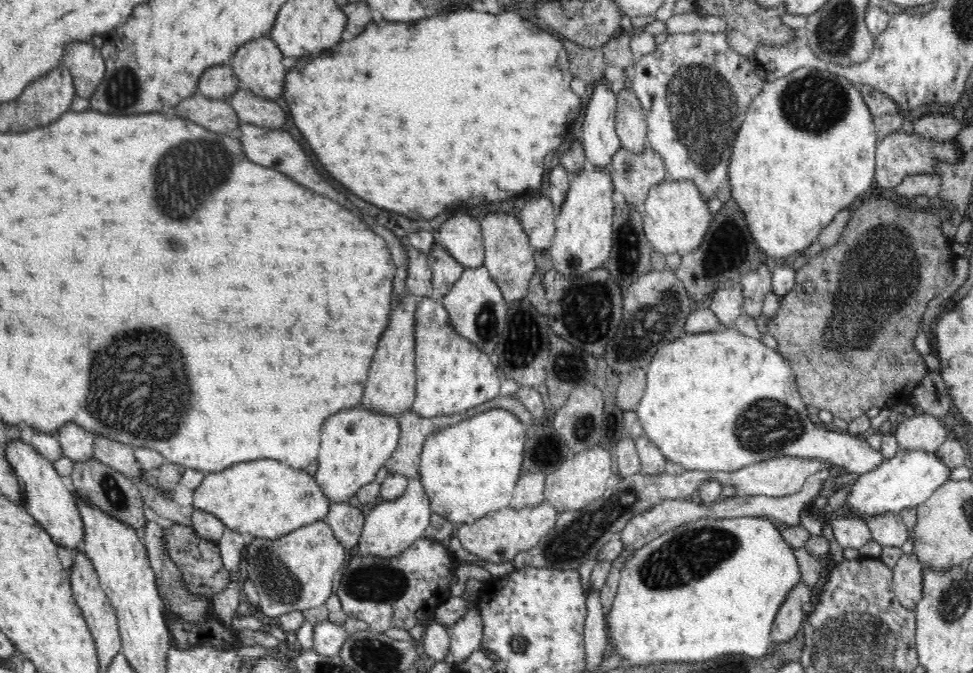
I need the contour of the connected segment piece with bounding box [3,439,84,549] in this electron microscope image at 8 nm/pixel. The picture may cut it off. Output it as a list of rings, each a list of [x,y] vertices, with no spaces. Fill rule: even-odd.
[[[22,439],[8,441],[3,449],[17,476],[24,509],[50,534],[56,546],[78,548],[84,538],[84,523],[75,496],[70,492],[69,482],[58,474],[50,460],[43,458],[34,446],[26,444]]]

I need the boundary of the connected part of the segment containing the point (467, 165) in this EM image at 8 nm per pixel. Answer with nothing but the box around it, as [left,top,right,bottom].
[290,10,580,218]

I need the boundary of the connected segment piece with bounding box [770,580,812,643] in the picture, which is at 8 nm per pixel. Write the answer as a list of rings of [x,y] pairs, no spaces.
[[[801,580],[788,592],[786,600],[782,602],[772,622],[770,630],[772,643],[792,640],[798,632],[802,631],[802,624],[806,618],[802,606],[810,602],[810,598],[812,598],[812,589],[804,585]]]

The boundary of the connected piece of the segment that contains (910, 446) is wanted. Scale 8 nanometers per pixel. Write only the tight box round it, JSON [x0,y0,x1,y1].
[895,412,950,452]

